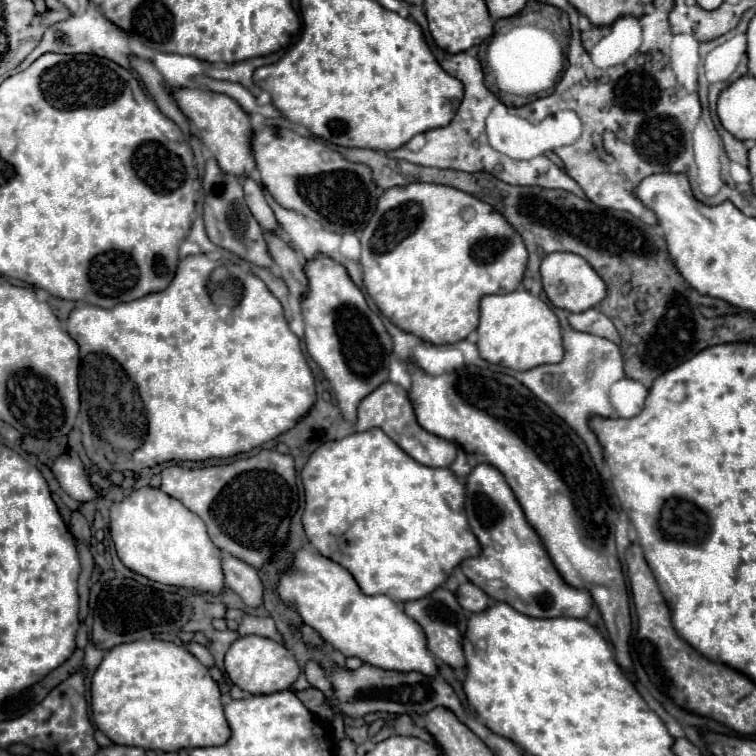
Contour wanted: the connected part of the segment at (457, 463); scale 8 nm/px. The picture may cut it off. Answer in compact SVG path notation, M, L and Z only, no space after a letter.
M460 450L458 452L458 458L454 460L454 464L450 466L450 470L454 472L454 476L458 476L460 480L470 472L470 466L468 466L468 460L466 460L466 452L464 450Z

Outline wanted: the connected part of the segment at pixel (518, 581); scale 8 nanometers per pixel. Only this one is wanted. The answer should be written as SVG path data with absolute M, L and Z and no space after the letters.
M478 464L466 476L466 516L470 530L480 542L480 554L466 558L460 564L464 576L478 584L490 598L506 602L518 612L534 618L572 616L584 618L592 606L592 598L586 590L568 586L556 572L548 552L544 550L538 534L526 522L524 512L506 484L504 476L490 464Z

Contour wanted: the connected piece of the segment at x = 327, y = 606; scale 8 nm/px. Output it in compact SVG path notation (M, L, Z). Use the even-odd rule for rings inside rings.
M300 548L294 554L294 564L278 576L278 596L286 606L292 606L304 624L312 626L326 642L340 650L346 658L354 656L362 662L400 672L422 672L424 676L436 674L436 660L426 648L422 628L410 620L400 604L388 596L366 596L356 580L334 560L318 554L312 548Z

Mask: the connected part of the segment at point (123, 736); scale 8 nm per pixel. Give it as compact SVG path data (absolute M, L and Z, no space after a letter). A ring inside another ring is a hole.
M150 640L130 642L112 648L92 676L92 718L100 732L114 744L138 746L144 750L178 752L182 748L208 748L230 740L230 726L224 718L220 688L208 668L174 642Z

